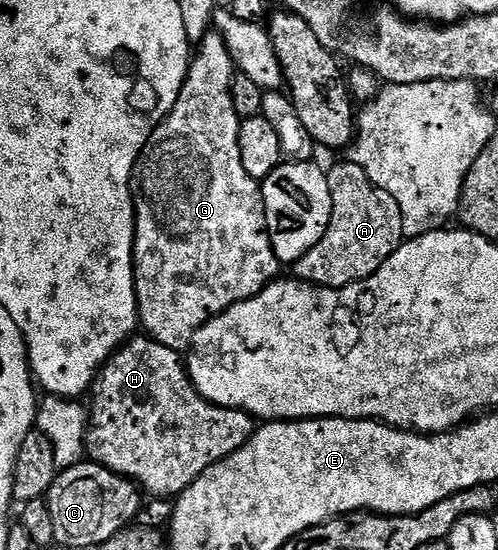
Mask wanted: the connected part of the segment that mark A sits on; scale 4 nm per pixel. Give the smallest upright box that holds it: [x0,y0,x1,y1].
[293,160,404,290]

